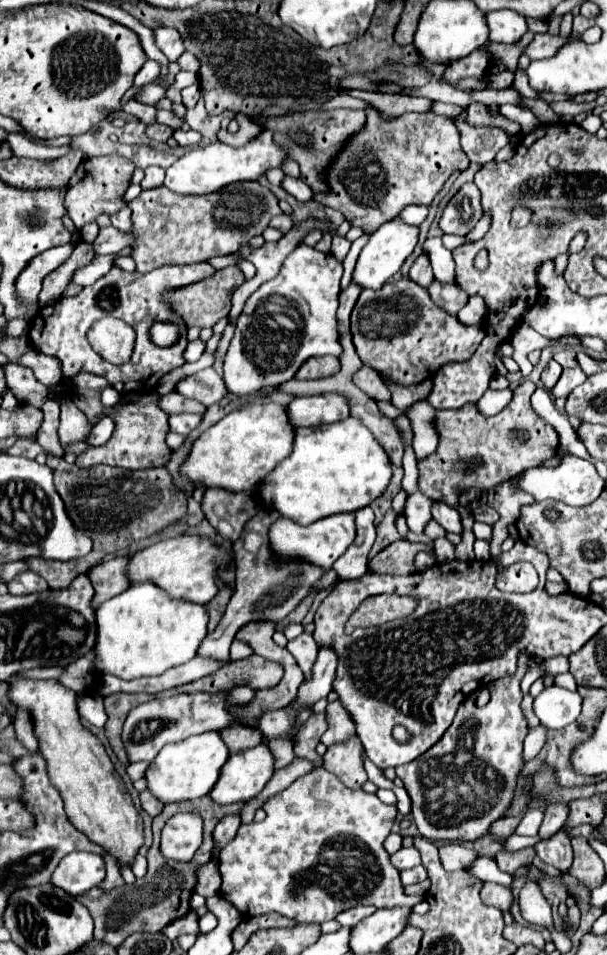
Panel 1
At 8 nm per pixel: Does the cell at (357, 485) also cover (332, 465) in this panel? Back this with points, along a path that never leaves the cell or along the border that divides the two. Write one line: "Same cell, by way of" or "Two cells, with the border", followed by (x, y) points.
Same cell, by way of (345, 476)

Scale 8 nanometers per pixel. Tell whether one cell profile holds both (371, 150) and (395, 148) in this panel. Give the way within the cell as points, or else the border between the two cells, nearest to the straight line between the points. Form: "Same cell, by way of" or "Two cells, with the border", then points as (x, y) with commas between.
Same cell, by way of (382, 146)

